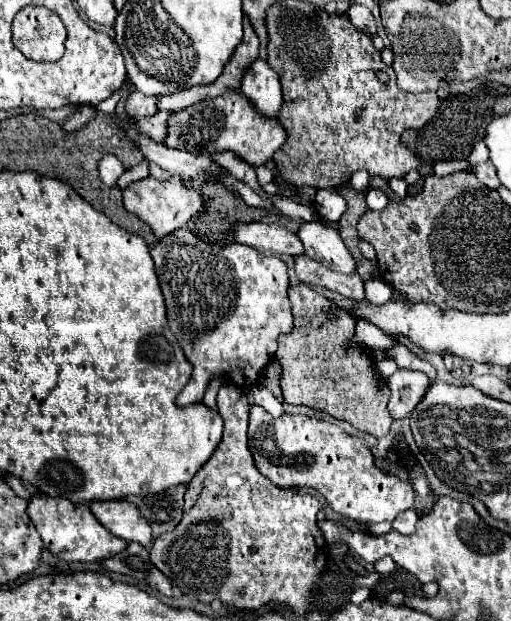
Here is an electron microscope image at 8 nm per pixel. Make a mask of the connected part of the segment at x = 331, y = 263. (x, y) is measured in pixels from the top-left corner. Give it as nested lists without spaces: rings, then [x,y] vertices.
[[[303,223],[297,237],[305,247],[305,255],[319,261],[323,267],[347,275],[355,271],[355,261],[335,227],[323,223]]]

